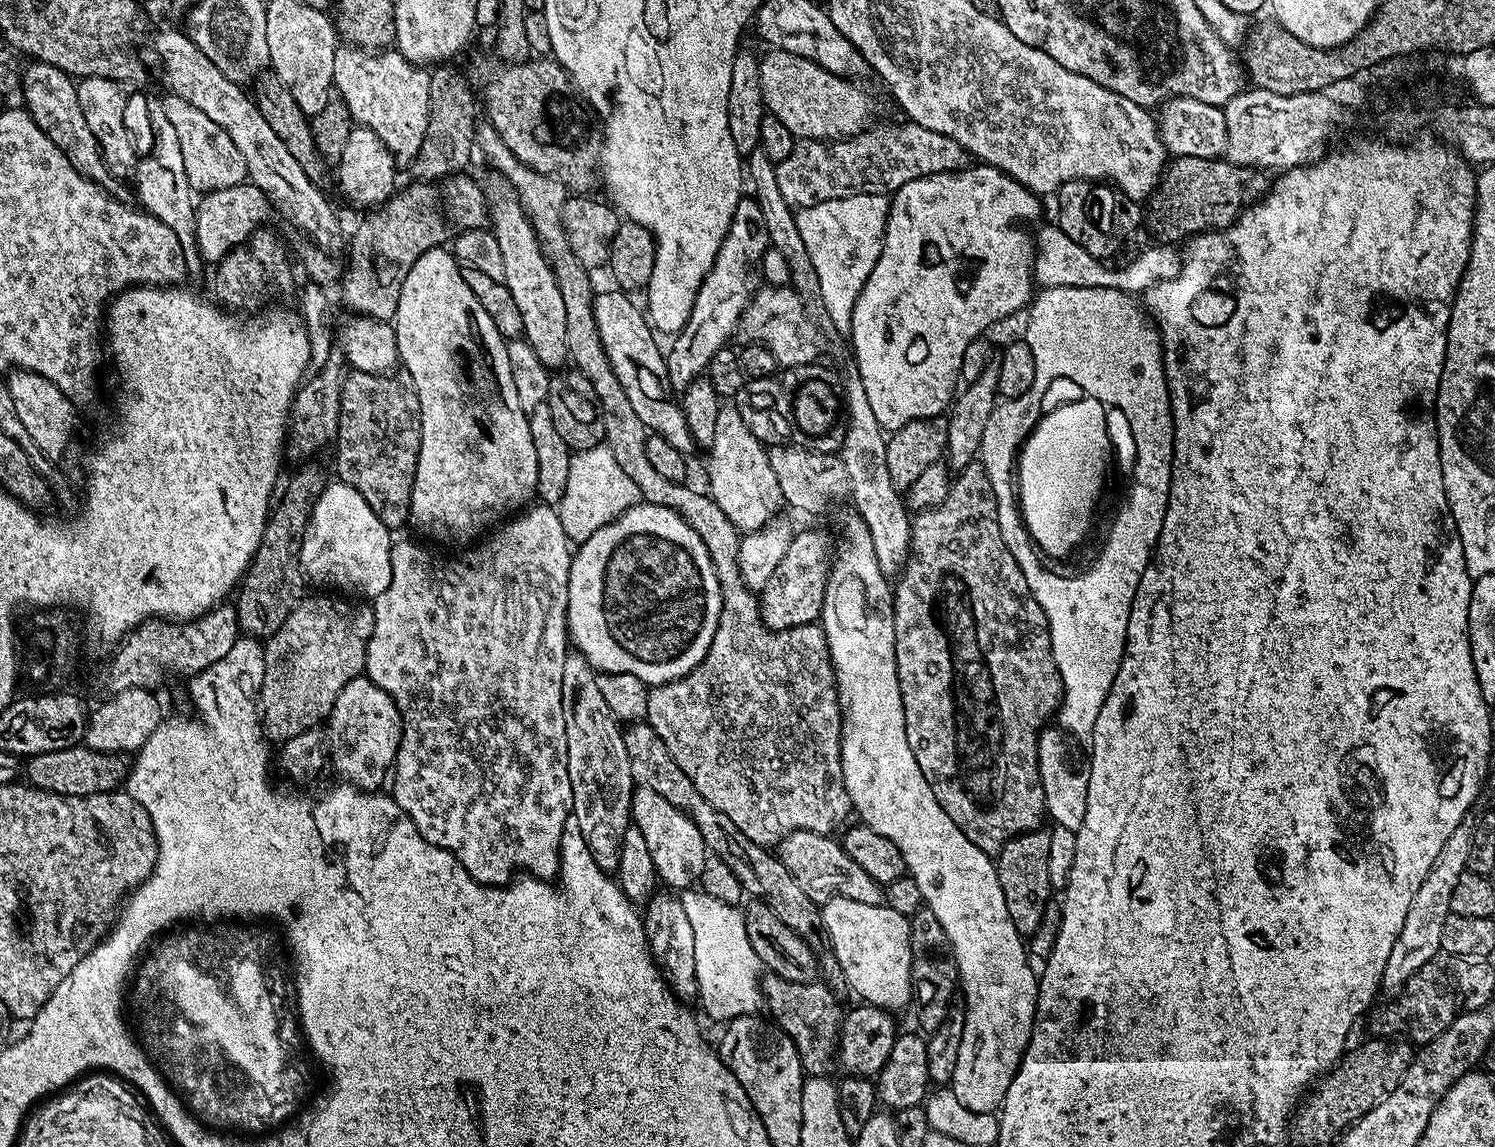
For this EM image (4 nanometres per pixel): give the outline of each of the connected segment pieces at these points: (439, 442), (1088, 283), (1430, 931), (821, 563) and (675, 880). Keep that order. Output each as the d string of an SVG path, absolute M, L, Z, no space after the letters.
M444 246L432 248L426 254L422 254L422 258L418 258L418 262L414 262L410 272L406 274L406 281L402 286L394 317L394 327L398 342L399 363L405 366L412 375L414 384L412 386L420 403L420 454L416 463L416 481L412 487L411 519L417 520L436 540L473 539L472 541L475 541L477 539L475 536L479 532L487 533L489 529L499 525L505 518L519 513L529 503L527 500L536 496L538 486L538 454L534 454L534 438L530 438L528 413L522 410L522 406L518 402L518 390L514 387L514 378L510 375L508 343L504 336L498 333L494 320L478 302L478 298L472 293L470 286L466 286L461 265L456 257Z
M1059 225L1044 227L1036 234L1033 257L1033 281L1043 288L1058 286L1083 286L1090 288L1118 289L1129 294L1142 294L1160 281L1172 280L1180 272L1181 255L1173 245L1154 244L1144 252L1139 251L1134 262L1125 268L1108 268L1099 257L1083 250Z
M1466 818L1450 834L1450 838L1446 838L1446 846L1442 846L1442 854L1438 854L1418 894L1414 894L1410 910L1406 912L1406 922L1402 922L1402 934L1398 934L1398 942L1394 942L1394 947L1390 950L1390 958L1386 958L1386 970L1382 970L1380 992L1388 995L1385 997L1399 996L1414 973L1422 970L1422 966L1433 963L1441 955L1442 926L1448 915L1452 913L1450 898L1454 894L1454 886L1468 866L1473 827L1473 821Z
M797 531L790 548L771 574L770 580L760 593L760 624L767 631L781 632L794 626L814 624L820 619L824 605L826 582L834 559L834 544L824 532Z
M637 787L632 798L632 815L639 835L646 838L656 863L656 874L672 888L688 888L699 881L706 849L698 826L682 809L676 809L654 790Z

